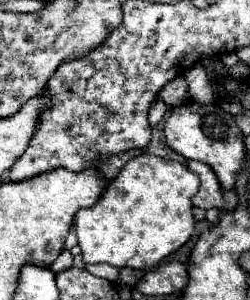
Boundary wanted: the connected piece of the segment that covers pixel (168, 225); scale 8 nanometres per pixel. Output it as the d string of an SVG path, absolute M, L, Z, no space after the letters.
M142 153L130 159L112 179L96 205L80 209L74 219L84 263L154 269L194 235L192 197L200 179L182 163Z

